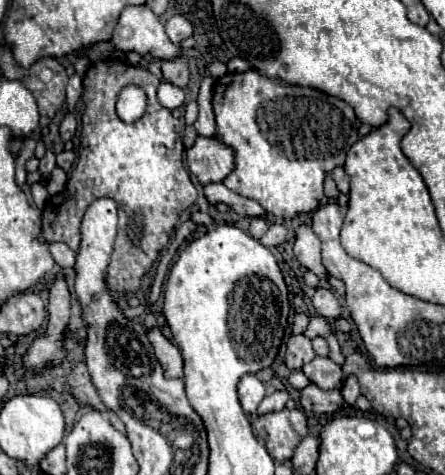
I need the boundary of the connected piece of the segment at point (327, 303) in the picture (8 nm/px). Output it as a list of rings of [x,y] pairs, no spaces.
[[[316,287],[316,293],[312,297],[312,303],[314,303],[314,309],[316,309],[318,315],[328,317],[328,319],[340,317],[340,303],[338,303],[336,295],[330,289]]]

